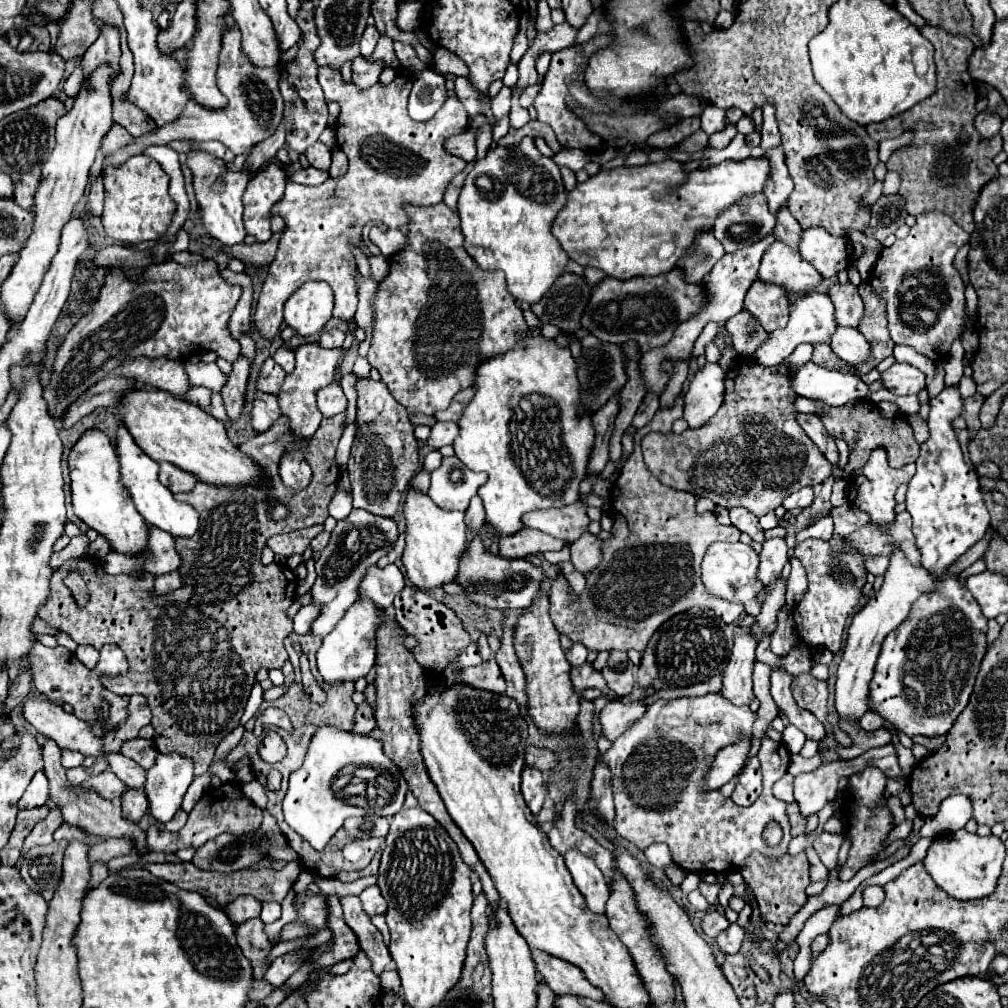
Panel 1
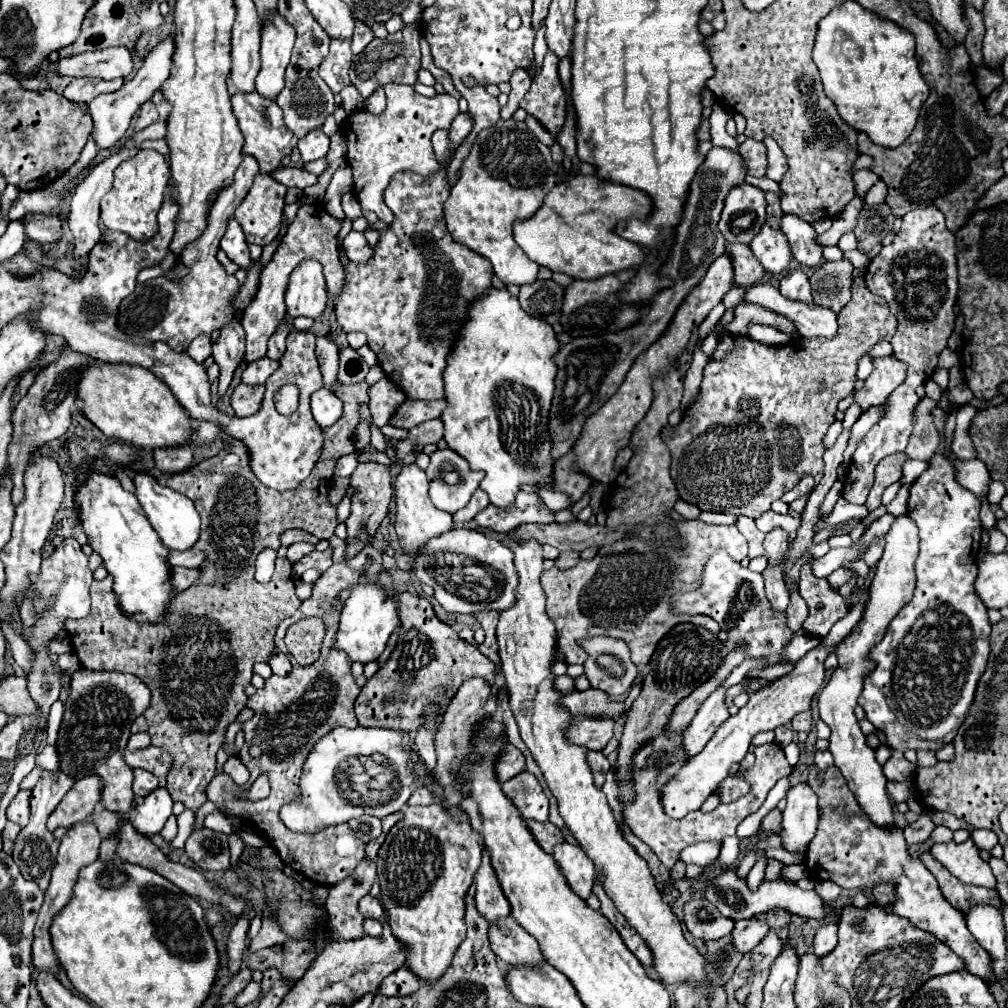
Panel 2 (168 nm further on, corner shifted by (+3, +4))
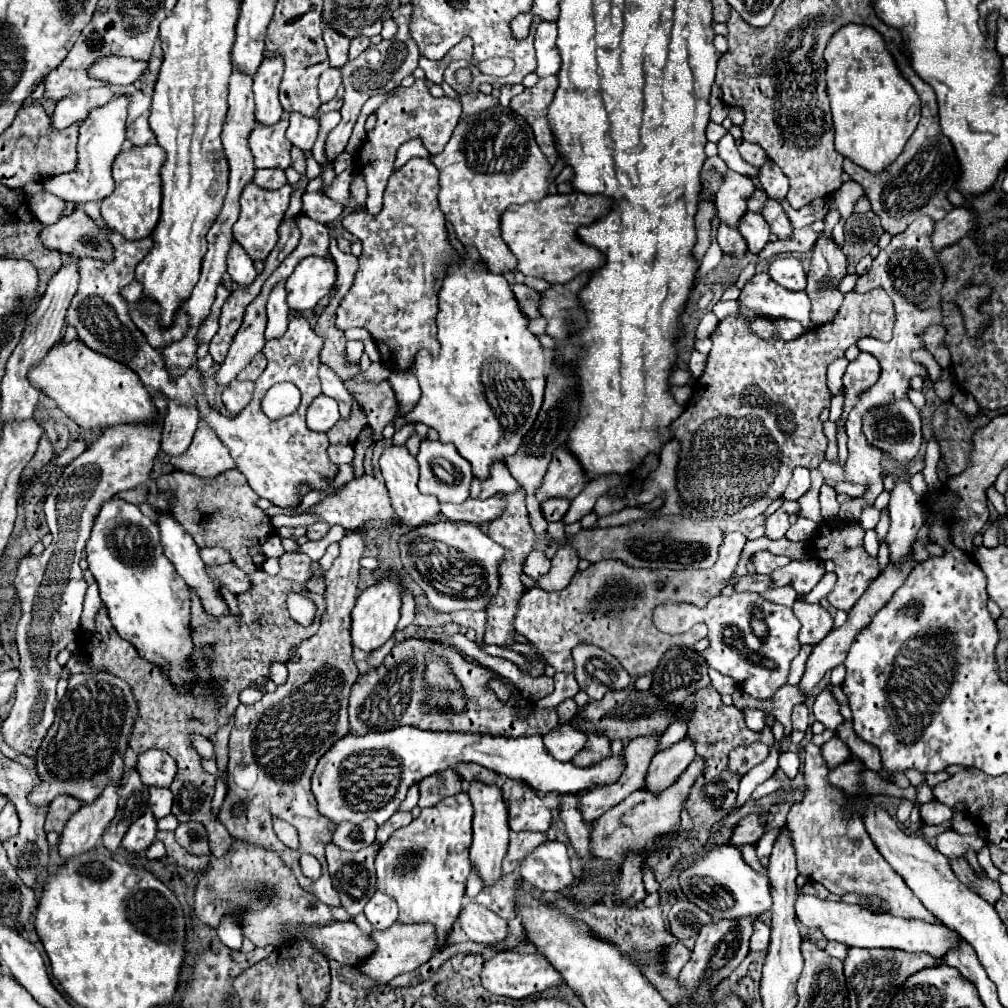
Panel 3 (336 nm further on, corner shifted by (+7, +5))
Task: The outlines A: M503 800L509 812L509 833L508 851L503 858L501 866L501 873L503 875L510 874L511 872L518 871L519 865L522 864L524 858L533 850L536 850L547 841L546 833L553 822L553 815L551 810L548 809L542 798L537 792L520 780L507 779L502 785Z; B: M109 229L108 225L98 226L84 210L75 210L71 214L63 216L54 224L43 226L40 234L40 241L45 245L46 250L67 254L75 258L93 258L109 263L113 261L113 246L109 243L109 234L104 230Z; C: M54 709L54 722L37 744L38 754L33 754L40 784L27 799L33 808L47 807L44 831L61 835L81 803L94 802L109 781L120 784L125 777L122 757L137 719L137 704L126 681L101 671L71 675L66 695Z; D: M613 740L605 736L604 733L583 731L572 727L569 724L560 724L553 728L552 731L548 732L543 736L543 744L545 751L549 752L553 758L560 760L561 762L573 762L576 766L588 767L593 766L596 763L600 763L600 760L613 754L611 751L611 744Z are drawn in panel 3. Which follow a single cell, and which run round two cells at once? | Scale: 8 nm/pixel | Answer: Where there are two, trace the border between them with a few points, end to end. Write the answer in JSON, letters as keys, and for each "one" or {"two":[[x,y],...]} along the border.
{"A":{"two":[[511,831],[527,830],[544,833]]},"B":"one","C":{"two":[[80,803],[72,795],[60,794],[48,806]]},"D":{"two":[[586,733],[585,743],[573,756],[572,760]]}}

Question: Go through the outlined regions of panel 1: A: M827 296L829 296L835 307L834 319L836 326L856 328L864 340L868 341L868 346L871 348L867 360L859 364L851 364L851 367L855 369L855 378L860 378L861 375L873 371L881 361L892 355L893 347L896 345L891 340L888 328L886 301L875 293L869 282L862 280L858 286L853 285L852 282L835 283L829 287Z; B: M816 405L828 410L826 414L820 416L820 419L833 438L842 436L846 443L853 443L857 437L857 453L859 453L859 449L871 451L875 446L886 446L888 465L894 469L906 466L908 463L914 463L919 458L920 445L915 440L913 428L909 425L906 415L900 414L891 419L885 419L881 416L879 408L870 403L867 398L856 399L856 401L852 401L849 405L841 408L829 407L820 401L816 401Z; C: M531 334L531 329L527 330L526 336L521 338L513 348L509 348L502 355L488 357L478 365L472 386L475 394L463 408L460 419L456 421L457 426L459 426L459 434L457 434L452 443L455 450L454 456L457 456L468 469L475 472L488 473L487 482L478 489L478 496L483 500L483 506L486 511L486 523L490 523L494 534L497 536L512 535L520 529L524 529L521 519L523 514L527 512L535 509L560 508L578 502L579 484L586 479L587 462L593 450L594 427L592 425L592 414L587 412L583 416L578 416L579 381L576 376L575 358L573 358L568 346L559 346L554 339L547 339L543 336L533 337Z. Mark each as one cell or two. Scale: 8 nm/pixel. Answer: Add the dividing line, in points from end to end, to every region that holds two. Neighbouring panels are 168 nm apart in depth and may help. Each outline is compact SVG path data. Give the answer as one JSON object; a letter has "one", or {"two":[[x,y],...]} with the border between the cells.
{"A":{"two":[[858,286],[857,290],[863,304],[863,312],[856,328]]},"B":"one","C":"one"}

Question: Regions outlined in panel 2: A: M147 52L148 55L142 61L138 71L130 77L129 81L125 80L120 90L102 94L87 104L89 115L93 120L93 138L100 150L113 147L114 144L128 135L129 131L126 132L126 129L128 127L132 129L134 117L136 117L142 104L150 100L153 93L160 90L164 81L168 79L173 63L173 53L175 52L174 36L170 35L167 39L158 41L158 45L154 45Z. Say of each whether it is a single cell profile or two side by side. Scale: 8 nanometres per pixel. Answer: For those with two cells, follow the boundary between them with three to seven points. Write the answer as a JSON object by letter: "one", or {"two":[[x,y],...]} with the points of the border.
{"A":"one"}

